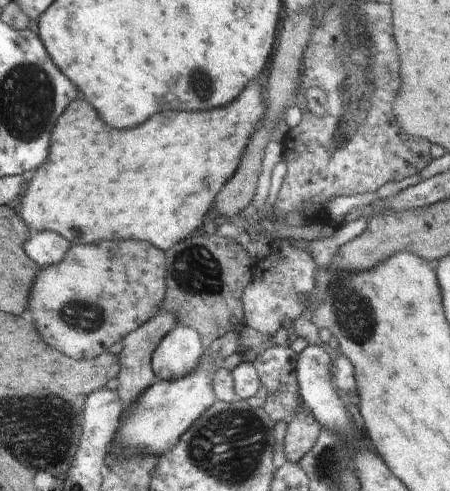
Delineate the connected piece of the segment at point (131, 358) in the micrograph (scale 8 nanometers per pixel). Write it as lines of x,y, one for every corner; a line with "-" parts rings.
160,311
158,315
150,318
148,322
143,323
138,329
131,331
122,339
124,346
122,347
122,351
117,355
119,361
119,372
117,375
119,386
117,392
122,400
123,415
129,408
129,405
142,391
150,384
155,384
159,380
151,366
151,355
156,349
156,346
162,341
162,338
164,338
169,331
172,331
177,323
177,317
174,312

